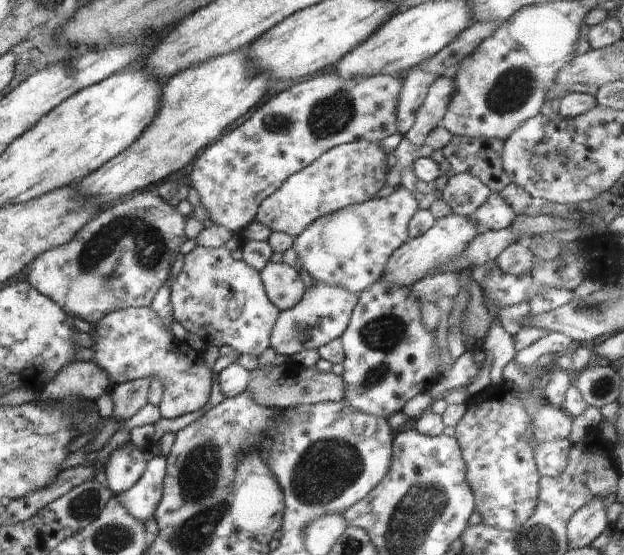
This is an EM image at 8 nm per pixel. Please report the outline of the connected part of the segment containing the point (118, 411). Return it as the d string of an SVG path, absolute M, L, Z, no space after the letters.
M151 378L128 381L117 384L110 390L113 399L113 415L120 426L132 418L142 406L148 404L149 384Z

